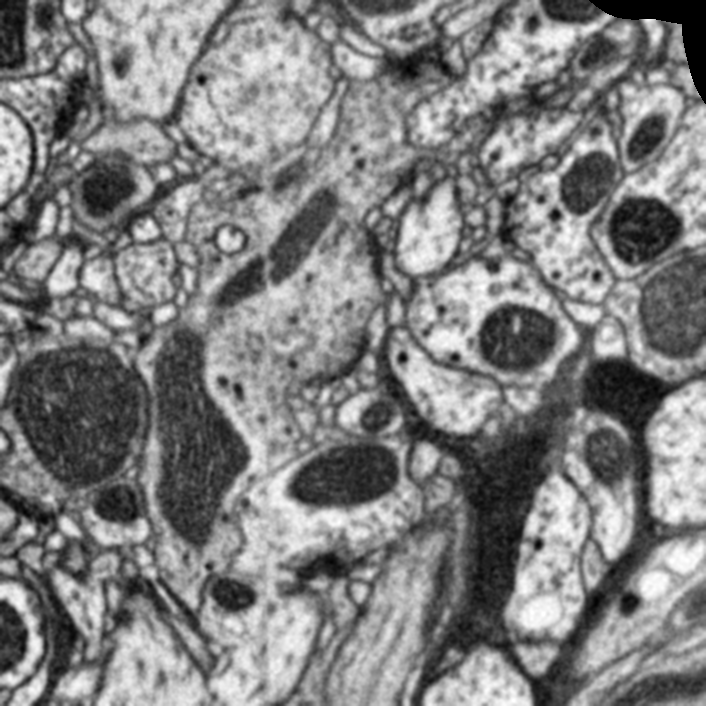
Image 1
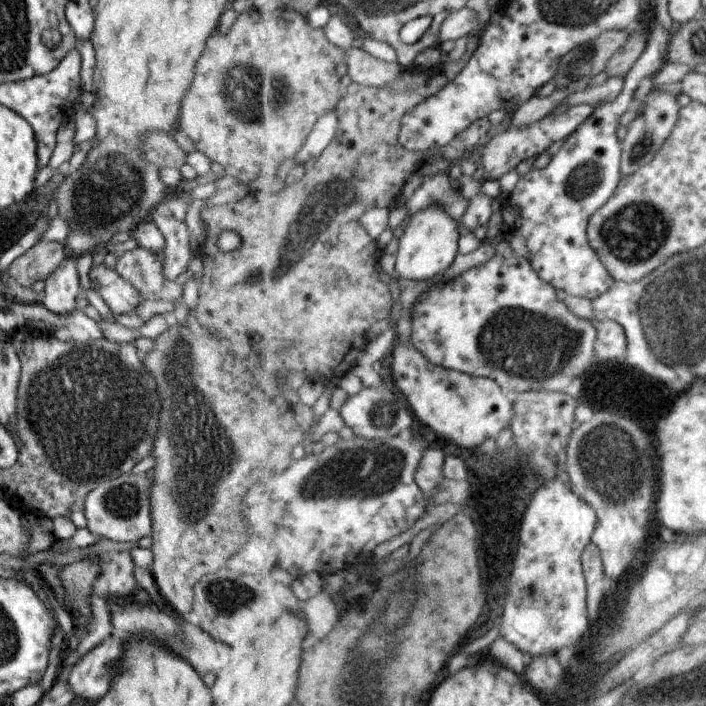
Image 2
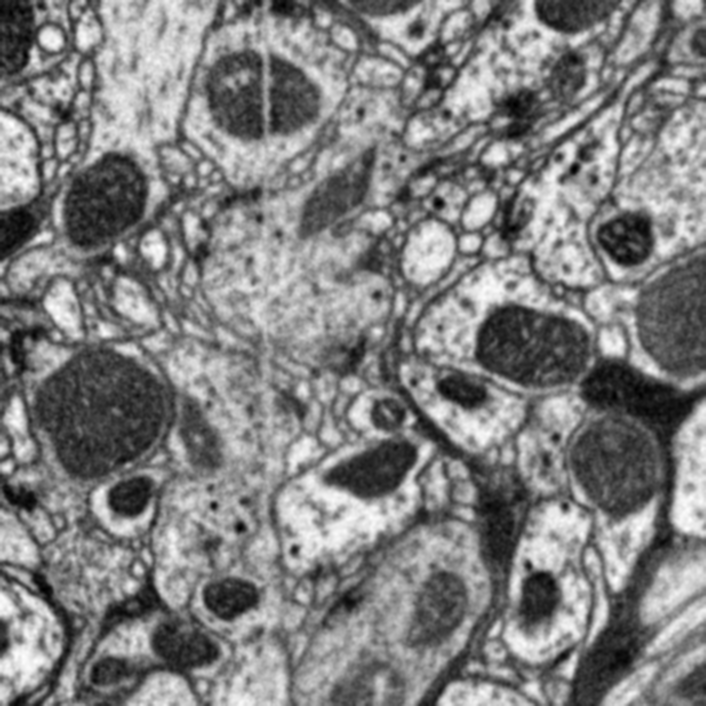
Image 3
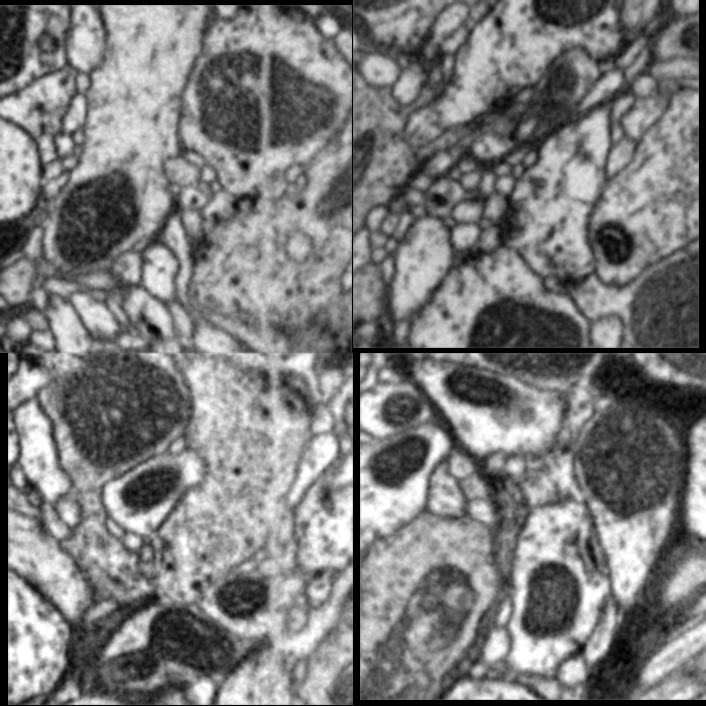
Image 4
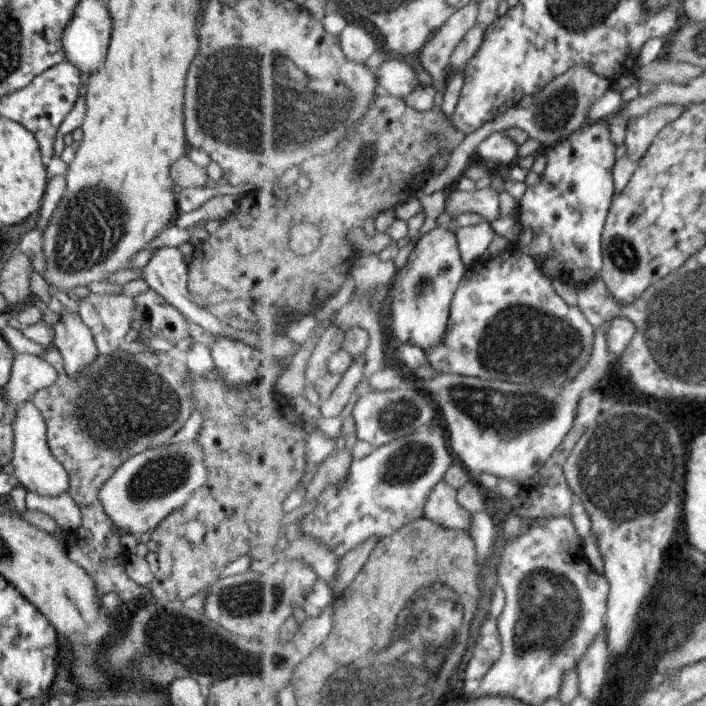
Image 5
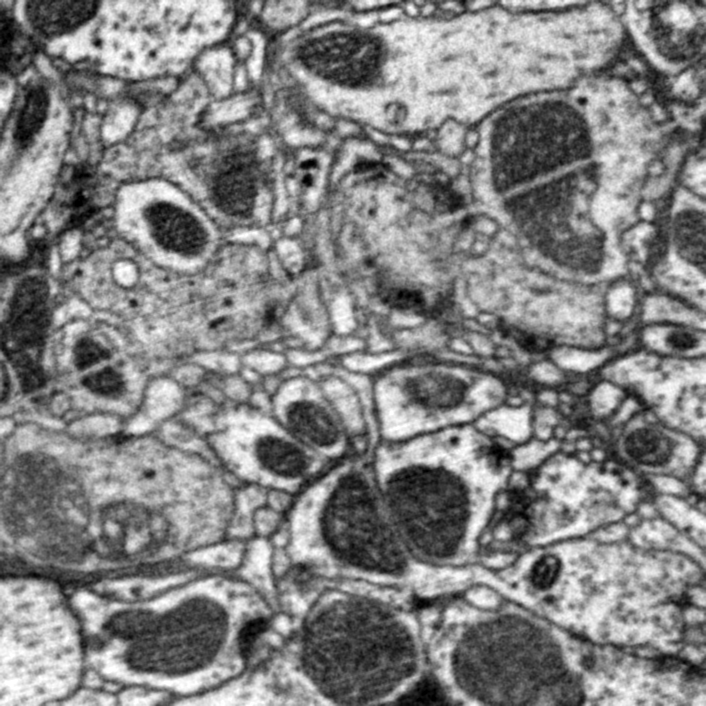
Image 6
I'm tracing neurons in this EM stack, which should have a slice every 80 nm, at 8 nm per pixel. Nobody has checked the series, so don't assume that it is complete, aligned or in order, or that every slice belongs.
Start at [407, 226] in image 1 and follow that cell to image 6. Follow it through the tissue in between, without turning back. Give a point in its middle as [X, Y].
[411, 403]

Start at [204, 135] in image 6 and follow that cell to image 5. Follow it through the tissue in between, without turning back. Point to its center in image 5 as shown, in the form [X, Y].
[126, 402]

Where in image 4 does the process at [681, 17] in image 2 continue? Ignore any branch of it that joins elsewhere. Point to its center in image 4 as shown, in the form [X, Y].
[687, 0]

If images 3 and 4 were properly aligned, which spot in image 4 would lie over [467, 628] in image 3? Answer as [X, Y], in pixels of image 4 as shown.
[473, 622]

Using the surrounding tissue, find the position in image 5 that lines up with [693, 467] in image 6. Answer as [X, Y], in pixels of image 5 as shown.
[590, 84]

